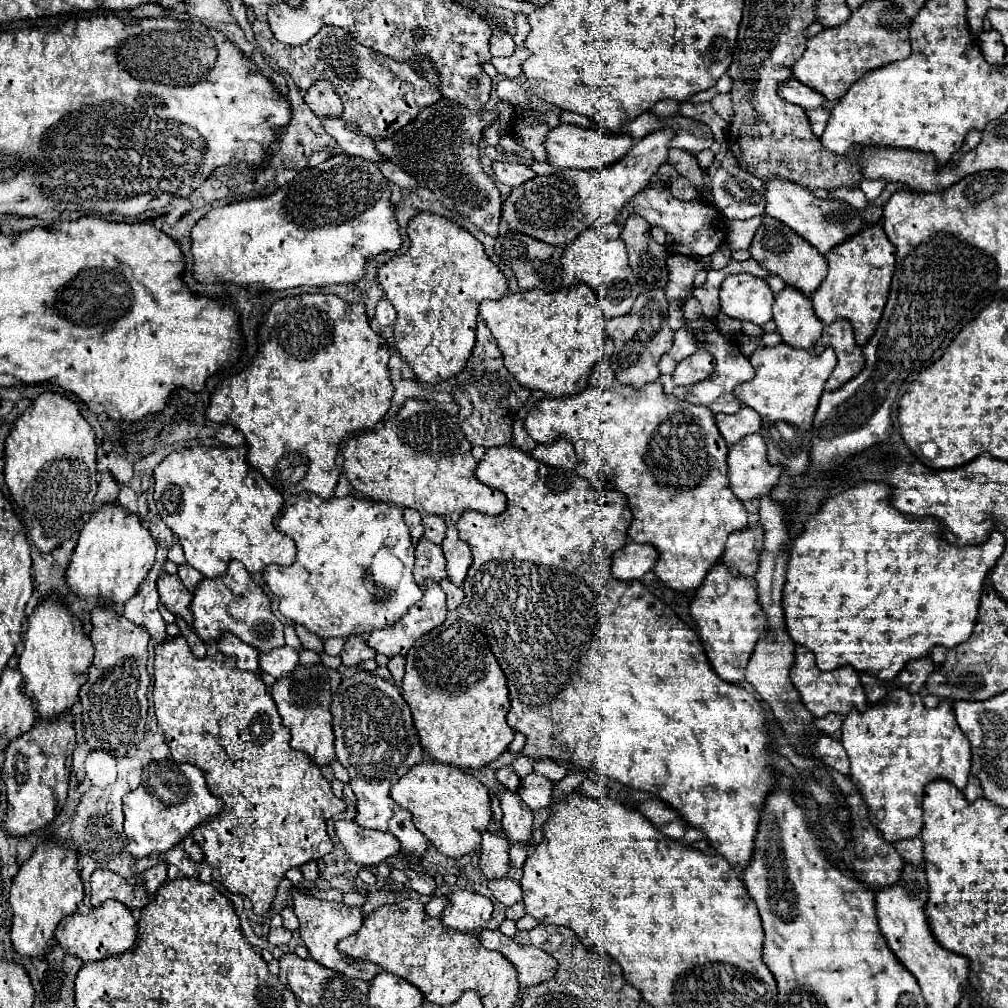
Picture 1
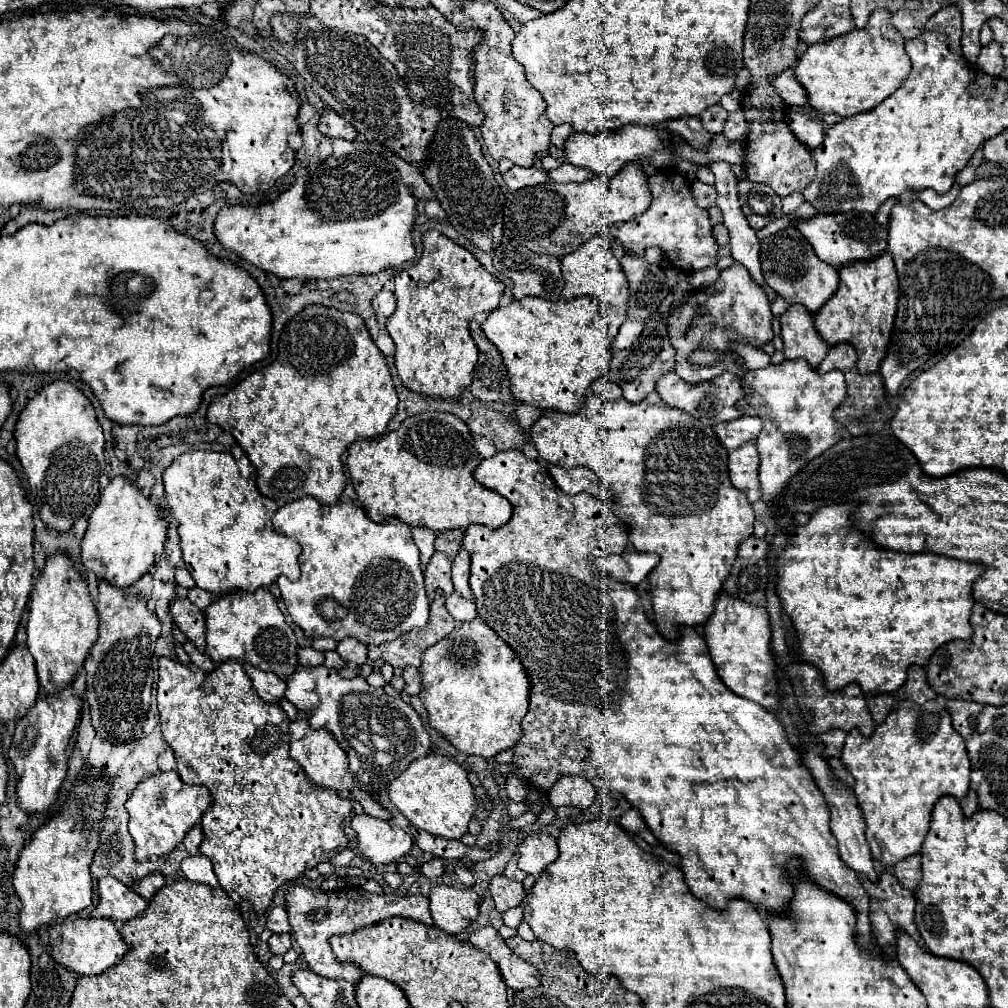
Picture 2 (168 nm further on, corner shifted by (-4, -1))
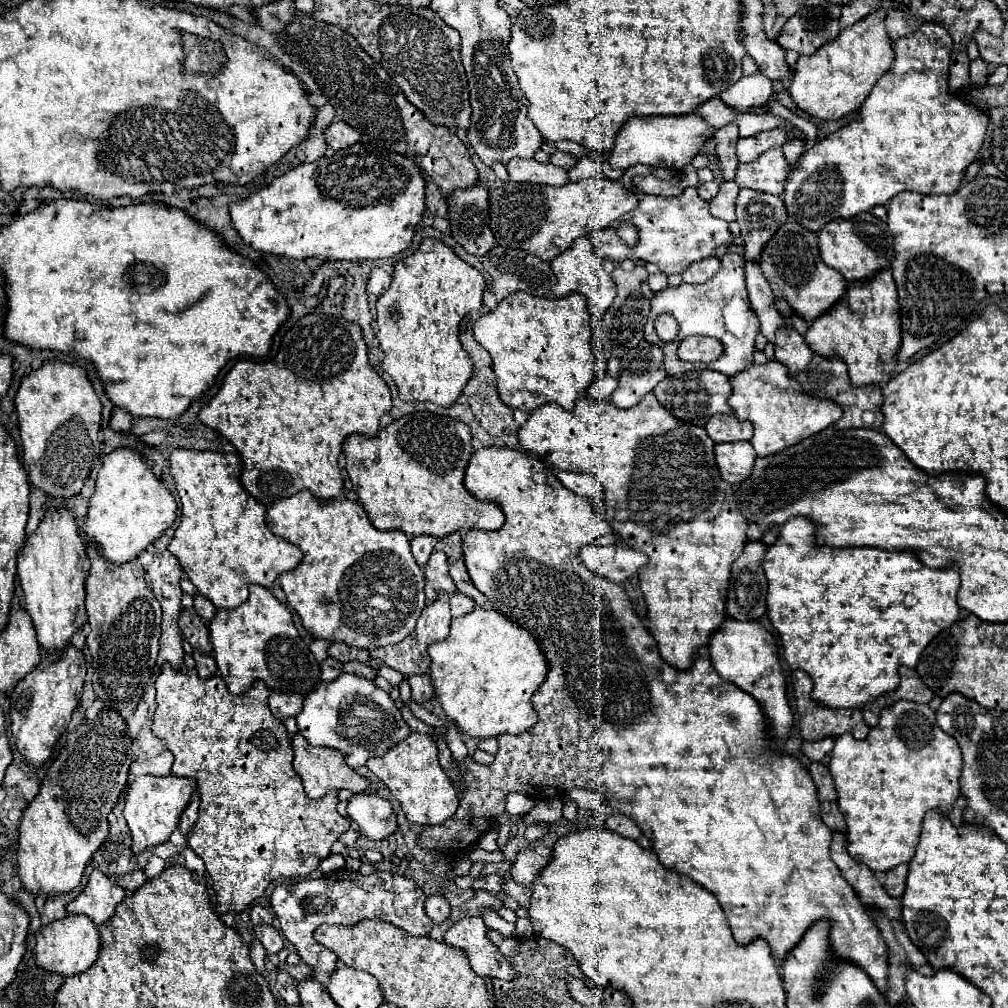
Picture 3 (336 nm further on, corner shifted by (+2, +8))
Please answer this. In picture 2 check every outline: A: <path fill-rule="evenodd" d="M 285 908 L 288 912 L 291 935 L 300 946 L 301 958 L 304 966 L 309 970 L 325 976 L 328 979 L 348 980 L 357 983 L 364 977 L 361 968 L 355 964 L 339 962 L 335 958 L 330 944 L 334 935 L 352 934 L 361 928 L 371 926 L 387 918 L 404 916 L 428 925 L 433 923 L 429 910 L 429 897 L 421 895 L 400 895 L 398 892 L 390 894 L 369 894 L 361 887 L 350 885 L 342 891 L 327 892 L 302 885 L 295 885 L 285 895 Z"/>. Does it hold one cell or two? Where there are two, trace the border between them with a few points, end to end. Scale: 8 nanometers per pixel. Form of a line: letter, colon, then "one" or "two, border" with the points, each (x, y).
A: one

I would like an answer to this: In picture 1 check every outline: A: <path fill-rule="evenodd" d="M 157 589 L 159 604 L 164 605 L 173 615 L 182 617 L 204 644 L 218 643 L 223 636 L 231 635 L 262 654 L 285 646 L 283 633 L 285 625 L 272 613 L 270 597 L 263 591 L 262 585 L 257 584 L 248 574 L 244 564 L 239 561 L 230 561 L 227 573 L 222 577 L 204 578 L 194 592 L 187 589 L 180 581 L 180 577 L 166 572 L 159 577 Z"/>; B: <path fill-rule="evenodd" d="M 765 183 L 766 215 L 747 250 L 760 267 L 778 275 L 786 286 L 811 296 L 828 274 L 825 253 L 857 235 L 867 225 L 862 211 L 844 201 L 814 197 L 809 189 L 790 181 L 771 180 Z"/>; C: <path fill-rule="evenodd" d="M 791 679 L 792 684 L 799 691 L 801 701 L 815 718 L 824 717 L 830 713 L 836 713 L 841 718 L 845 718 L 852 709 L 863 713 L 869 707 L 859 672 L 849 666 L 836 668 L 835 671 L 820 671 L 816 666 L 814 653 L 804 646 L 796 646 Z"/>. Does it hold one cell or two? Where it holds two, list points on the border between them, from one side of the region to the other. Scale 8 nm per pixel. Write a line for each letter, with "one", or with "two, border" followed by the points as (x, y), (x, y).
A: two, border (193, 592), (189, 605), (193, 627)
B: two, border (766, 215), (772, 216), (789, 226), (824, 255)
C: one

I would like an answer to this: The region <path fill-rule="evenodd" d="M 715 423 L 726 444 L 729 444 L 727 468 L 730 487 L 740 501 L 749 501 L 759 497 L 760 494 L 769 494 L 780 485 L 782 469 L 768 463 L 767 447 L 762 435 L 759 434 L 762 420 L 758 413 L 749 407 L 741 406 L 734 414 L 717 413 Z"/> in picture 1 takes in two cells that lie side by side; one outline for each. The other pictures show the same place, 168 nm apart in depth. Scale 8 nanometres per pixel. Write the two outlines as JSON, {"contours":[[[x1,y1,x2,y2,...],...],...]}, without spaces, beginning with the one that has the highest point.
{"contours":[[[741,406,741,409,734,414,717,413,715,423,726,444,731,446,747,435,759,433,762,420,753,409]],[[759,433,747,435,729,446,727,468,730,487,740,501,769,494,779,486,782,469,769,465,767,447]]]}

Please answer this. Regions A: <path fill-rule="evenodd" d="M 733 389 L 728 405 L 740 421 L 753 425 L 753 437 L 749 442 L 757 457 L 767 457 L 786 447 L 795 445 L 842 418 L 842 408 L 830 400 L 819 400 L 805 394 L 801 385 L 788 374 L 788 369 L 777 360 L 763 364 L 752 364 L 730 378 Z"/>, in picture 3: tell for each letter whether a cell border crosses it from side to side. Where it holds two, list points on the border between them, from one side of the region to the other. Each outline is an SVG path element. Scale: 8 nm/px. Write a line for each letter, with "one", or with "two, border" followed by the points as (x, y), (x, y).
A: one

